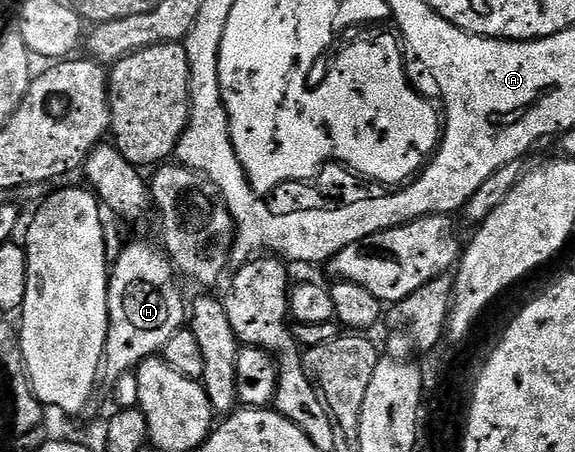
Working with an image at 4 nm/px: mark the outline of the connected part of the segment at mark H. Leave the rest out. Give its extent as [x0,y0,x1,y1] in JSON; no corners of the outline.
[102,164,237,383]

